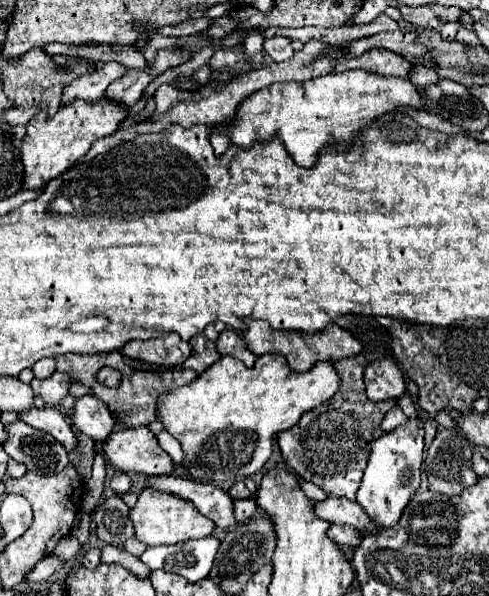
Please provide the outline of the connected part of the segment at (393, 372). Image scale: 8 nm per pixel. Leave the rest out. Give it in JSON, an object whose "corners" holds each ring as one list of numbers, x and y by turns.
{"corners":[[377,359,365,369,367,397,371,401,385,401,401,397,407,389,405,375,393,359]]}

